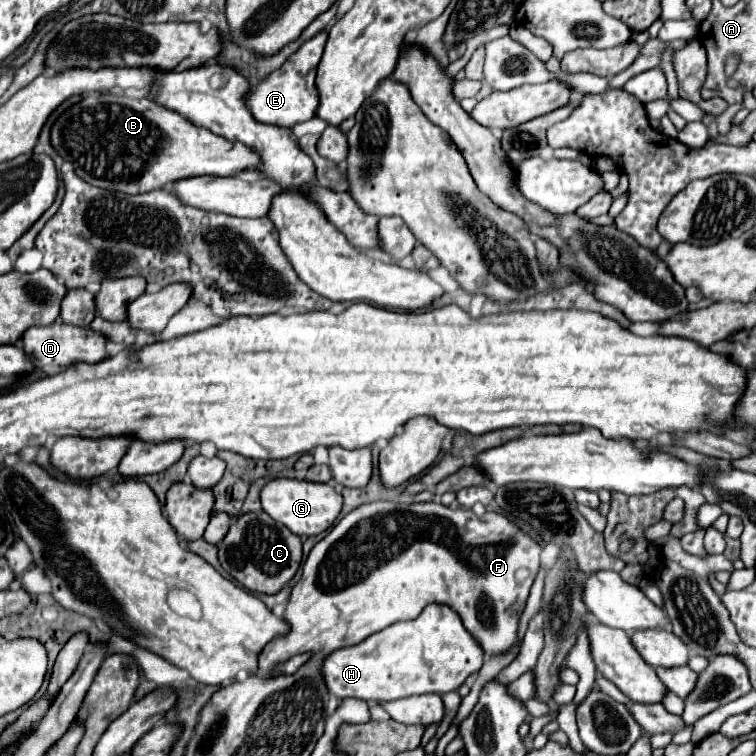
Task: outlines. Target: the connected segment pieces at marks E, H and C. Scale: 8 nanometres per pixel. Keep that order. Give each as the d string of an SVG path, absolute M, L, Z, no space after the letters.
M322 30L304 42L286 62L282 68L274 70L266 80L262 80L256 90L248 96L248 106L258 122L264 124L280 124L280 126L296 126L300 122L312 120L316 116L320 98L316 88L316 68L326 44L328 32Z
M428 604L422 614L414 620L396 622L372 636L368 636L364 642L348 648L340 648L332 652L324 662L324 678L326 686L332 694L338 698L360 698L366 702L376 700L398 700L414 694L446 694L452 690L458 690L464 680L482 668L484 650L476 642L476 638L464 628L460 616L446 604Z
M266 512L244 514L218 544L222 568L246 590L258 594L276 594L290 582L302 562L302 542L288 528L278 526Z

